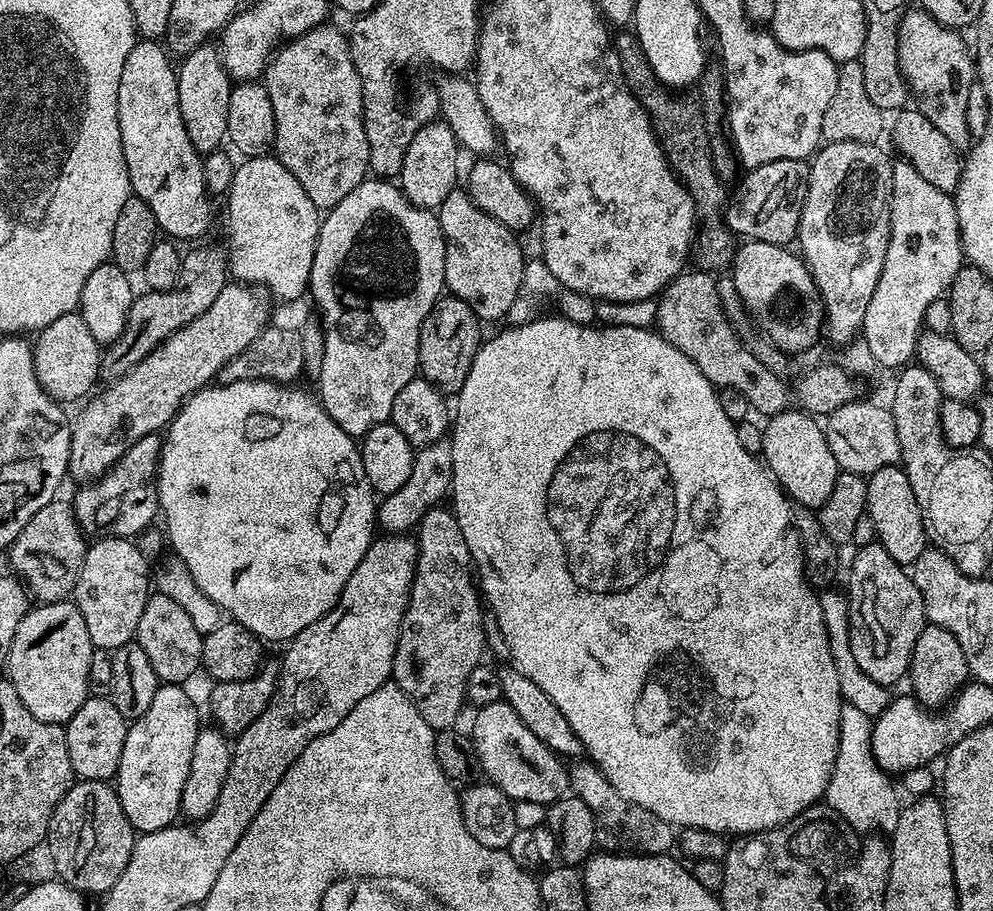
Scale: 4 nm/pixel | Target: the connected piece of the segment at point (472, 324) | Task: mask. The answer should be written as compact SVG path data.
M451 294L441 295L422 322L419 375L445 394L459 393L482 343L480 328L482 321L474 314L474 310L470 310L470 306L466 306L466 302L462 302L462 298Z

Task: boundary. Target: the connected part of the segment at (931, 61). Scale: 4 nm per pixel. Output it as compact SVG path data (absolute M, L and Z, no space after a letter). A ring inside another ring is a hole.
M921 8L905 11L894 34L898 46L899 68L908 84L915 107L942 134L957 152L966 154L974 143L968 128L966 107L970 88L975 83L975 63L957 29L946 27Z

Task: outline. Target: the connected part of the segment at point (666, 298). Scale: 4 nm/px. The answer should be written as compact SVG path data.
M685 270L680 273L679 276L674 277L673 280L670 281L667 288L664 289L662 295L655 301L656 303L656 320L655 327L658 329L661 336L664 337L666 342L670 342L675 346L678 350L682 350L682 354L686 354L686 358L690 358L694 362L694 366L698 366L698 370L702 370L702 374L704 377L712 383L717 389L721 388L729 388L730 390L736 390L738 394L742 394L744 398L746 398L746 402L749 404L752 410L757 412L760 411L764 418L771 418L773 416L777 416L780 412L789 411L790 408L790 388L784 385L784 380L779 376L776 372L771 372L770 369L767 368L766 365L763 364L762 361L759 360L758 357L755 356L754 353L751 352L750 349L747 348L746 345L743 344L742 341L736 337L736 332L732 329L732 324L728 321L728 316L724 313L724 308L720 305L720 292L716 289L716 279L717 277L713 275L711 272L702 272L699 270Z

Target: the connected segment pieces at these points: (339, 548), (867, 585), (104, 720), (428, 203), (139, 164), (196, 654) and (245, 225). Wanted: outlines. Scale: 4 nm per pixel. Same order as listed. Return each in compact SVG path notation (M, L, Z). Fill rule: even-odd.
M239 380L238 382L230 382L229 384L221 384L213 382L207 388L200 388L193 396L189 396L184 404L176 412L176 417L172 419L166 431L162 436L160 446L160 464L156 468L156 497L160 503L158 509L159 515L164 516L164 528L168 531L168 540L172 543L171 551L186 564L186 568L193 575L194 582L198 584L198 589L206 594L207 598L212 598L217 606L220 607L233 621L241 624L246 630L250 631L261 641L281 640L287 642L292 640L299 632L306 630L306 626L310 626L314 622L318 622L318 618L322 618L328 611L338 602L338 598L342 594L342 590L346 586L346 582L350 582L350 574L354 574L354 570L358 566L358 562L362 562L362 558L366 554L366 550L372 545L374 533L372 526L377 523L377 507L378 500L372 491L370 482L366 478L366 470L362 466L362 458L360 457L360 449L357 441L353 437L345 434L342 429L334 422L334 418L330 418L330 414L326 414L323 404L315 395L312 396L302 389L296 388L300 386L285 386L282 384L273 384L271 380Z
M873 542L864 548L856 548L856 557L852 560L852 569L848 572L848 609L850 610L850 650L854 650L854 658L858 666L874 682L885 686L893 686L900 679L909 675L912 667L914 646L918 642L918 634L926 626L924 603L918 586L914 586L911 575L906 571L905 565L894 562L890 554L878 542Z
M92 694L78 706L74 718L65 727L66 750L70 750L70 766L80 780L111 781L122 762L122 746L126 746L129 721L118 714L118 706L104 694Z
M437 118L431 124L422 126L418 134L414 134L410 146L406 146L406 154L402 162L402 170L398 177L398 187L411 204L429 210L439 209L440 203L457 187L456 159L462 156L462 149L456 141L454 130Z
M137 39L130 55L126 57L126 66L122 66L122 78L118 78L118 130L122 134L122 154L130 174L132 195L150 206L156 227L165 237L176 242L196 242L199 236L207 234L212 224L212 204L208 201L210 193L204 177L202 154L194 142L190 142L190 134L186 134L186 122L182 122L182 106L178 106L177 69L174 64L172 68L171 58L163 43Z
M159 594L149 595L142 618L138 618L135 643L146 650L146 658L150 658L150 666L154 666L157 681L183 685L188 682L184 680L190 679L196 671L200 672L203 640L204 636L200 635L189 615L173 599Z
M275 155L253 156L237 163L226 199L226 255L231 275L245 284L269 288L280 300L296 300L305 295L322 212L310 202L298 178L294 178Z

